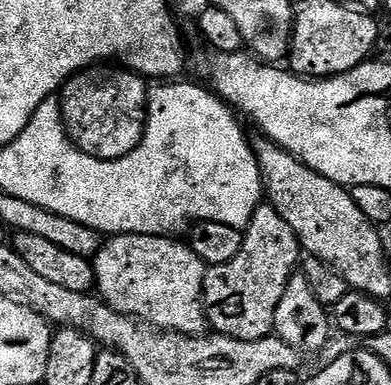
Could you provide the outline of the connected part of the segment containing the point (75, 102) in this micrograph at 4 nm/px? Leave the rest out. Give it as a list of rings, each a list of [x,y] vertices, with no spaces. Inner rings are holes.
[[[98,65],[72,75],[59,92],[61,120],[65,122],[69,140],[83,153],[96,159],[122,159],[125,155],[130,155],[145,136],[150,94],[150,84],[142,76],[117,65]]]

